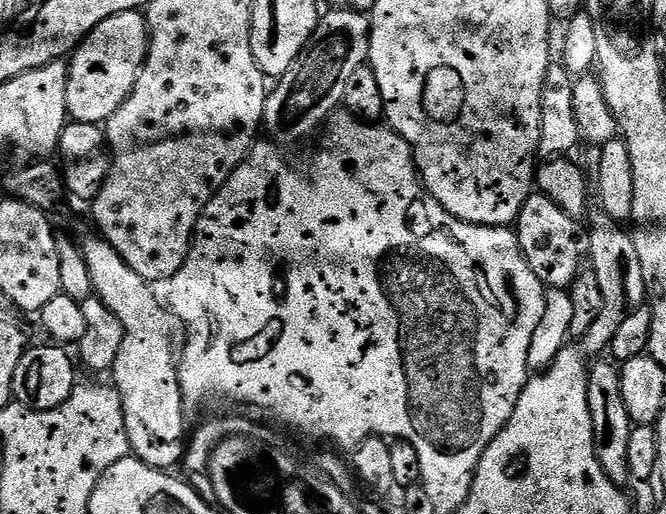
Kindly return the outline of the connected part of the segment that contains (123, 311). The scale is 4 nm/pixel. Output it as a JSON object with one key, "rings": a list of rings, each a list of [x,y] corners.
{"rings":[[[93,234],[88,241],[83,241],[82,251],[86,258],[86,266],[90,270],[90,278],[92,279],[92,290],[95,295],[99,296],[100,301],[103,302],[109,310],[114,314],[114,318],[118,318],[118,322],[122,324],[124,337],[122,338],[122,346],[118,349],[118,358],[114,362],[112,371],[110,373],[111,383],[114,385],[118,393],[118,408],[122,413],[122,432],[126,437],[127,447],[130,449],[131,455],[135,456],[137,460],[144,464],[149,464],[151,468],[158,468],[161,470],[175,469],[175,464],[178,465],[185,459],[186,451],[186,432],[184,436],[184,408],[186,409],[186,401],[184,398],[184,391],[180,389],[180,369],[178,367],[177,353],[172,353],[172,324],[169,313],[166,311],[165,305],[158,297],[152,293],[153,285],[149,281],[144,280],[138,274],[134,274],[134,270],[130,270],[130,266],[118,254],[118,250],[114,250],[114,246],[110,246],[110,242],[105,240],[99,234]]]}

